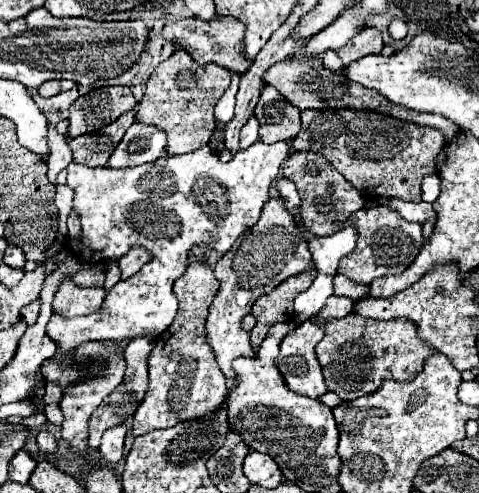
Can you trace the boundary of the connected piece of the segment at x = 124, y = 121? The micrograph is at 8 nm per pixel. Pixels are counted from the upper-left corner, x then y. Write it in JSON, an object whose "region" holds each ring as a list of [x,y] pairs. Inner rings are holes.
{"region":[[[131,111],[121,115],[117,121],[109,123],[97,133],[87,133],[81,137],[67,139],[73,151],[73,161],[87,167],[103,167],[133,121],[135,121],[135,113]]]}

